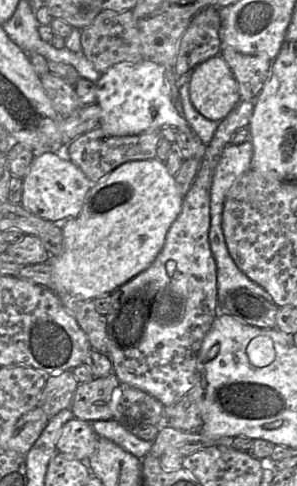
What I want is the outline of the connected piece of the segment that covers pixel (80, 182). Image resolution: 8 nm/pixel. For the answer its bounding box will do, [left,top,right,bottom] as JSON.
[20,152,92,224]

